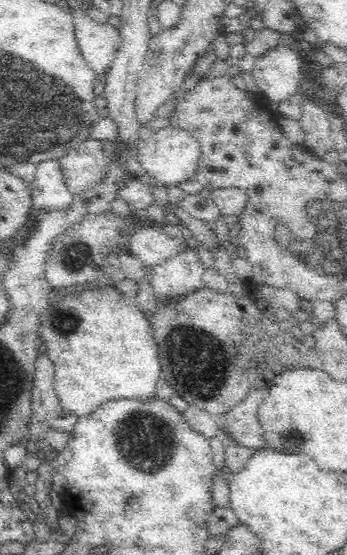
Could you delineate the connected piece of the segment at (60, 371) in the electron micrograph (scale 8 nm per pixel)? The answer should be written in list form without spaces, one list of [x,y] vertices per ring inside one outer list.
[[[87,287],[60,300],[50,300],[48,306],[41,310],[37,337],[42,345],[41,352],[52,362],[54,392],[64,414],[81,417],[91,414],[111,398],[143,398],[155,392],[161,368],[157,344],[151,334],[153,328],[131,298],[118,288]]]

